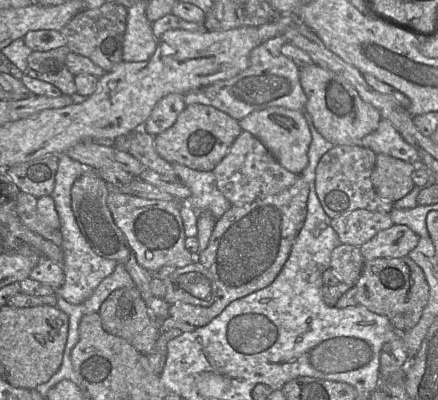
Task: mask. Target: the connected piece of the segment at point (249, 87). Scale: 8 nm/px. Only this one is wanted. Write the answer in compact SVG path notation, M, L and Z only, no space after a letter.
M284 34L277 35L253 48L249 54L249 66L225 80L190 90L184 94L186 106L193 103L211 105L240 120L253 111L272 106L304 111L307 97L299 80L299 67L281 53L281 47L288 42Z

